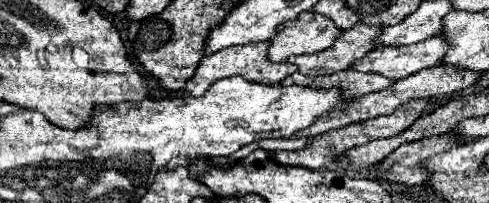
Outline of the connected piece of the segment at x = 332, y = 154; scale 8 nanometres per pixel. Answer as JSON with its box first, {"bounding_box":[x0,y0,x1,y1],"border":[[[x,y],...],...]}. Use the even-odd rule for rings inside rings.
{"bounding_box":[274,123,370,169],"border":[[[352,123],[342,129],[332,129],[316,135],[300,151],[274,151],[274,161],[280,165],[294,165],[304,169],[326,169],[330,163],[338,165],[338,157],[360,143],[370,141],[364,123]]]}

